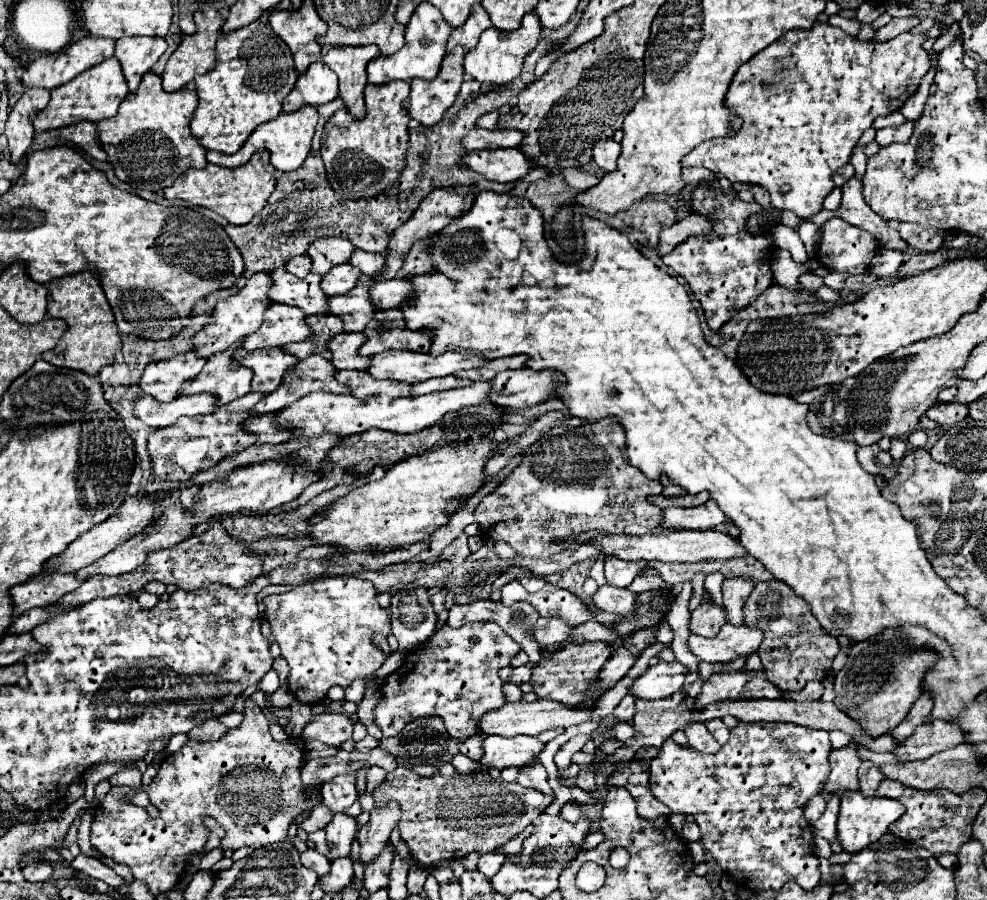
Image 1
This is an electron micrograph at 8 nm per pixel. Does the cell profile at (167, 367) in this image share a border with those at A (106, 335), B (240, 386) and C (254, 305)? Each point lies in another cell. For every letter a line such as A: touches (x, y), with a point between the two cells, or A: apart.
A: apart
B: touches (192, 378)
C: touches (197, 355)

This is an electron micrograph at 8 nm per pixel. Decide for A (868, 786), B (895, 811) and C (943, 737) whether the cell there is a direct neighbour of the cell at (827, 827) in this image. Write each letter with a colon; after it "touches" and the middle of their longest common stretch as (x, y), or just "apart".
A: apart
B: touches (837, 817)
C: apart

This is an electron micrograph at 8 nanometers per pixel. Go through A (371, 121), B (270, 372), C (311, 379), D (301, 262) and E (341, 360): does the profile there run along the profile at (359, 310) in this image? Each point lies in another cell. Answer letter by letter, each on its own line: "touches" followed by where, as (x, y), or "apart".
A: apart
B: apart
C: apart
D: apart
E: touches (353, 332)

